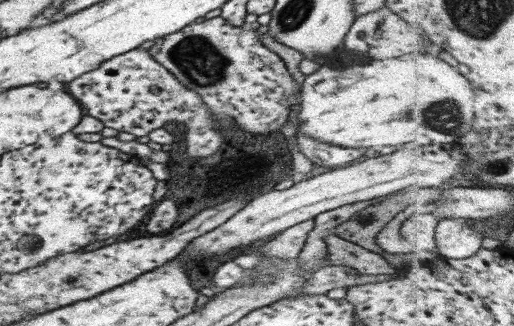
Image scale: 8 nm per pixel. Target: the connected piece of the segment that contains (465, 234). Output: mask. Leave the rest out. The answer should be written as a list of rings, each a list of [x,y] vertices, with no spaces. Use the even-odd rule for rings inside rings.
[[[444,218],[435,233],[438,254],[444,257],[464,259],[482,250],[484,237],[472,229],[464,219]]]

